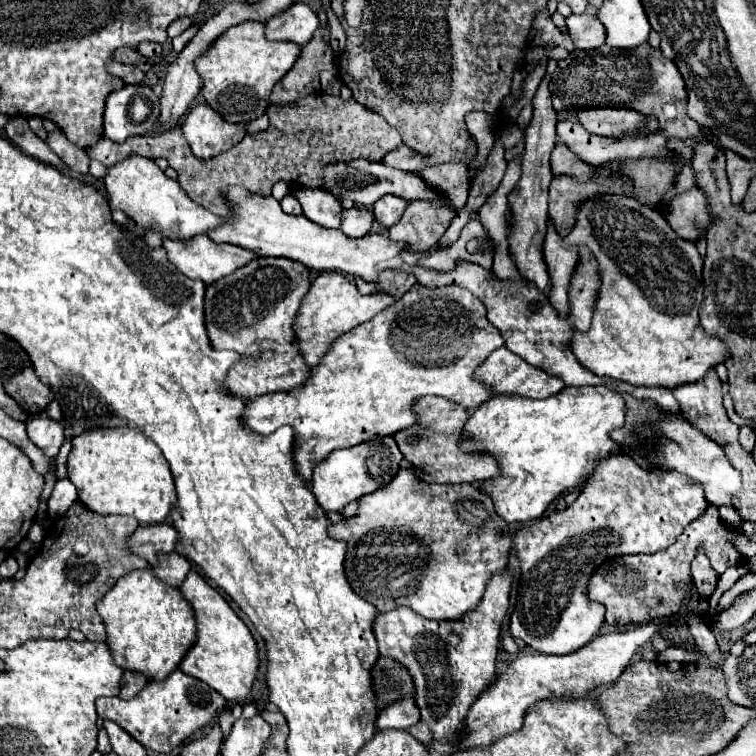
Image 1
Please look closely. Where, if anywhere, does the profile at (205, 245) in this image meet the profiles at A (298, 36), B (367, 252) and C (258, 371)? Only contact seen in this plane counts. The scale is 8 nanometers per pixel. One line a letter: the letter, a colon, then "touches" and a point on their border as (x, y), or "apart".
A: apart
B: touches (233, 244)
C: touches (232, 272)

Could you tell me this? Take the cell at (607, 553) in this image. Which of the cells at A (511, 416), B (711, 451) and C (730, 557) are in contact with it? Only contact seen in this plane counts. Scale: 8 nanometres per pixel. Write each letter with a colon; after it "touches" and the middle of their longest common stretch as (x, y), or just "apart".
A: touches (597, 466)
B: touches (670, 470)
C: touches (632, 554)

